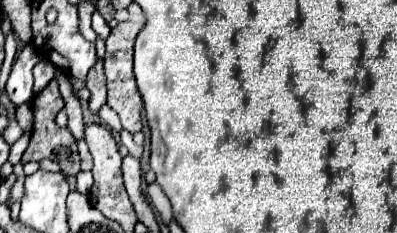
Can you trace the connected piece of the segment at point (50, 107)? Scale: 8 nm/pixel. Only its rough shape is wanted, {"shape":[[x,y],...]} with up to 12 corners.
{"shape":[[56,79],[32,101],[32,139],[22,163],[52,159],[80,171],[76,139],[56,125]]}

